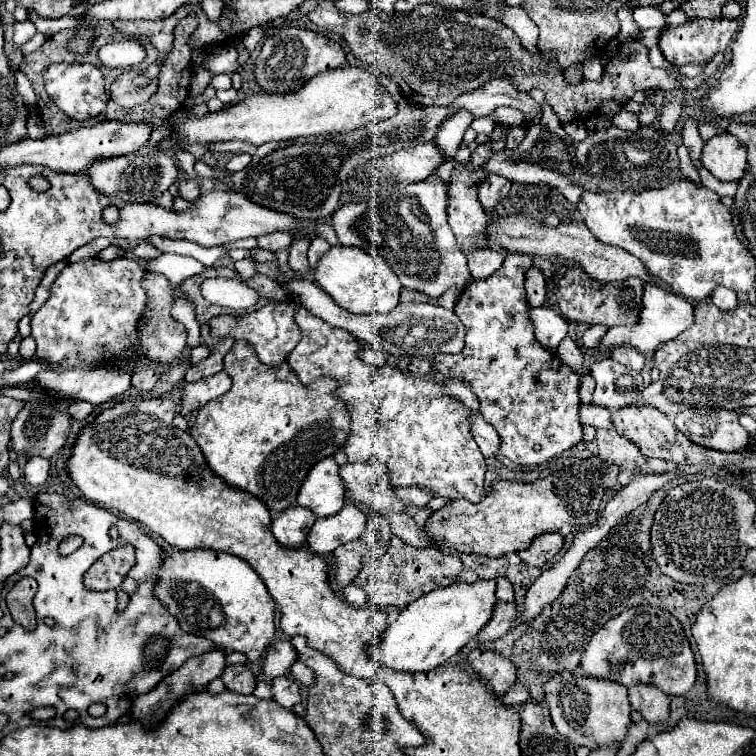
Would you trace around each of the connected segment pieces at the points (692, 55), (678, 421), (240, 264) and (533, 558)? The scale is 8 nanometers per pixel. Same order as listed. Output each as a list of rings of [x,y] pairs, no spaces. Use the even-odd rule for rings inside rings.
[[[718,17],[718,19],[690,19],[686,21],[684,25],[678,25],[678,27],[664,27],[662,33],[660,33],[660,41],[658,41],[658,47],[662,49],[664,57],[674,63],[676,67],[680,65],[706,65],[712,61],[712,57],[720,51],[724,51],[734,33],[738,31],[738,21],[736,19],[724,19],[724,17]]]
[[[686,409],[674,417],[674,425],[690,441],[716,451],[744,451],[750,439],[746,429],[738,423],[738,415],[726,409]]]
[[[244,259],[244,261],[236,261],[236,263],[234,263],[234,267],[236,267],[236,271],[240,273],[240,277],[242,277],[242,279],[250,279],[252,275],[256,275],[254,263],[252,263],[250,259]]]
[[[544,533],[544,537],[536,537],[534,545],[528,547],[526,551],[518,551],[518,557],[534,567],[544,567],[550,563],[562,549],[564,537],[558,533]]]

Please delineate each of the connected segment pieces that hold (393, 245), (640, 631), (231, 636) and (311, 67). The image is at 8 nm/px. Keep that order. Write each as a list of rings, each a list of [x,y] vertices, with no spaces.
[[[436,169],[428,179],[408,185],[384,201],[342,205],[332,215],[332,227],[340,245],[360,247],[378,257],[382,255],[406,289],[440,297],[446,289],[456,285],[464,289],[472,281],[466,255],[460,251],[446,221],[446,185]]]
[[[608,621],[594,633],[592,643],[584,649],[580,661],[584,675],[608,677],[624,687],[644,683],[662,689],[666,695],[684,695],[694,687],[696,663],[690,641],[682,629],[676,631],[650,631],[650,621]]]
[[[172,549],[164,555],[158,569],[154,597],[178,621],[180,629],[212,641],[218,649],[240,651],[256,661],[274,641],[274,599],[258,573],[240,557],[192,549]]]
[[[280,27],[270,33],[270,37],[264,39],[260,47],[260,55],[256,59],[258,65],[254,65],[254,77],[258,87],[264,93],[290,93],[298,91],[308,79],[314,75],[328,71],[328,69],[338,69],[346,63],[346,53],[344,49],[334,43],[332,39],[308,31],[308,29],[298,29],[298,27]]]

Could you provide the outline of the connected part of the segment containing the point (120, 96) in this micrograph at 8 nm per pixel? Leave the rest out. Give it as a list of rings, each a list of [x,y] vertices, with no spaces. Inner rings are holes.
[[[158,61],[146,69],[148,83],[145,82],[145,77],[136,77],[132,71],[122,73],[110,85],[112,101],[116,101],[124,109],[132,109],[138,103],[148,101],[156,93],[156,89],[158,89],[158,71],[160,71],[160,63]],[[134,77],[136,78],[134,79]]]

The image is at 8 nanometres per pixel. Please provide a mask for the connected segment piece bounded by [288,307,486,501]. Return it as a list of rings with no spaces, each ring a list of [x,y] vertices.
[[[300,307],[294,319],[302,337],[288,355],[290,367],[304,385],[322,375],[334,377],[340,383],[336,395],[352,405],[352,433],[344,445],[350,463],[368,459],[386,463],[394,489],[420,485],[436,497],[448,497],[450,501],[482,501],[486,497],[486,459],[470,433],[470,409],[466,405],[446,397],[438,381],[424,381],[390,365],[368,365],[358,353],[358,341],[348,331],[328,325],[308,309]]]

